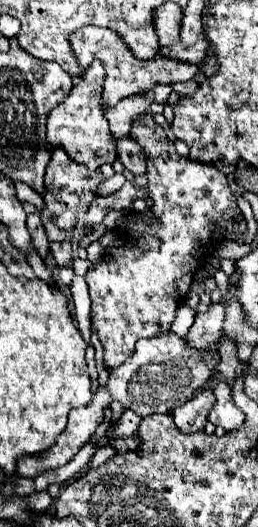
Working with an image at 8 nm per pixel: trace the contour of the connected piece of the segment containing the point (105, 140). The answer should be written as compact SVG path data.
M94 61L86 73L76 81L70 95L48 115L46 125L46 141L50 145L60 145L66 149L66 153L76 161L90 169L98 169L104 163L114 163L116 159L116 137L108 129L106 111L102 105L102 83L104 83L104 63Z

